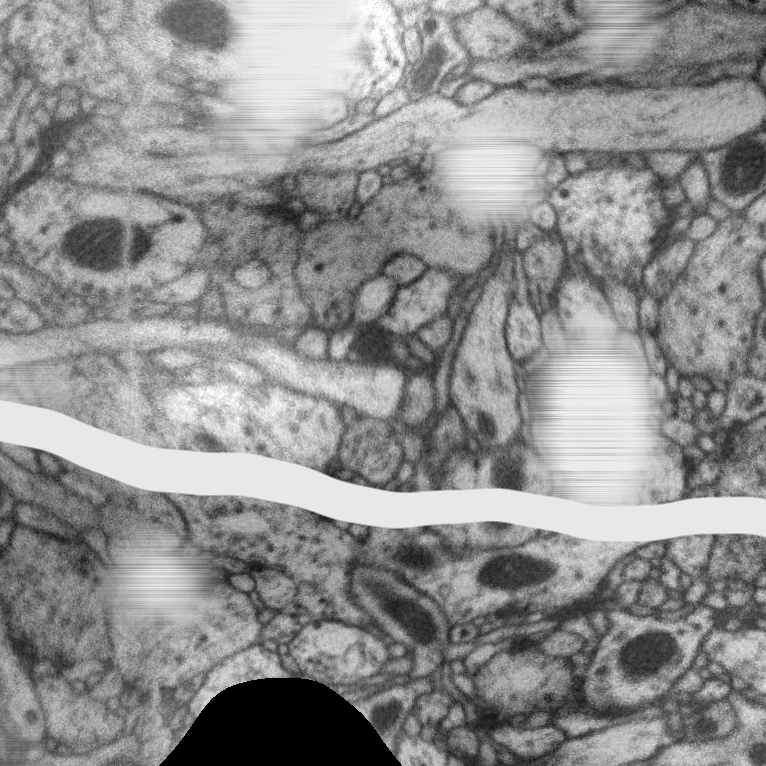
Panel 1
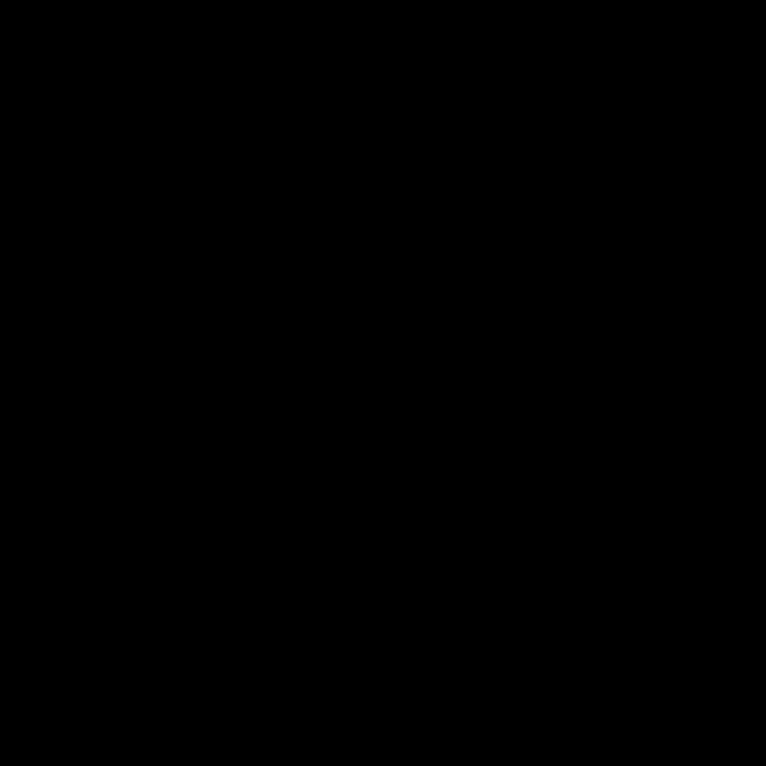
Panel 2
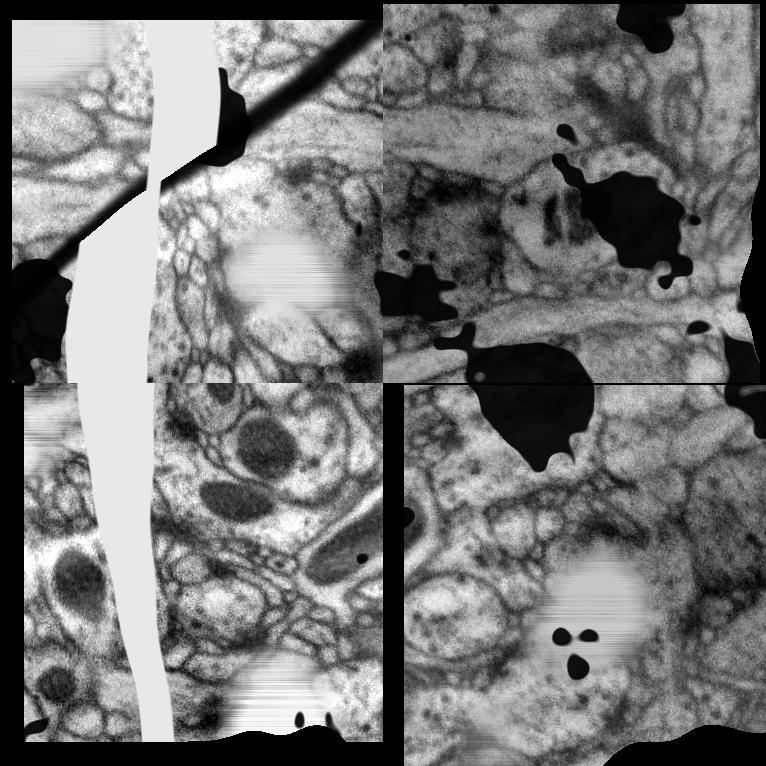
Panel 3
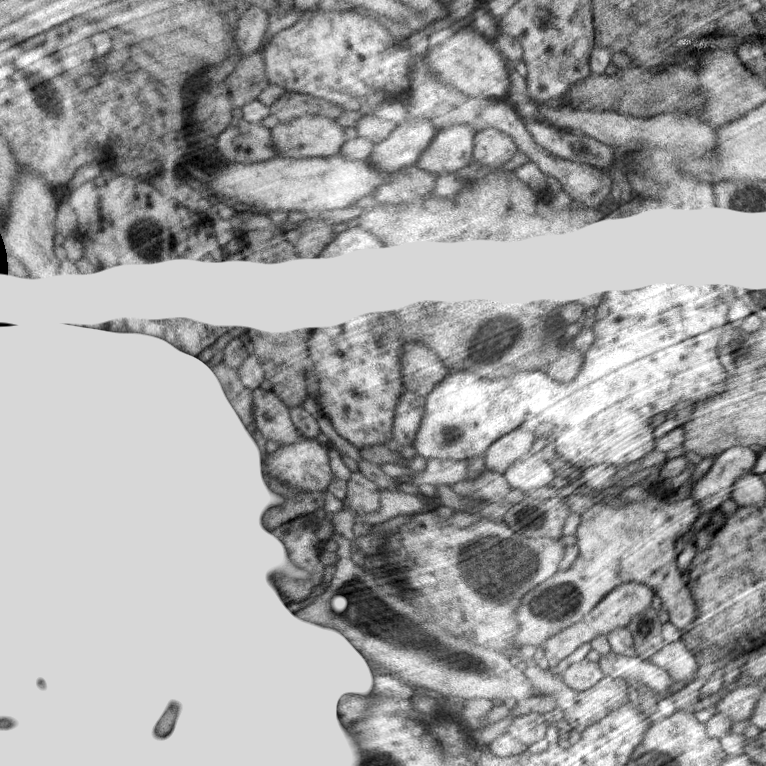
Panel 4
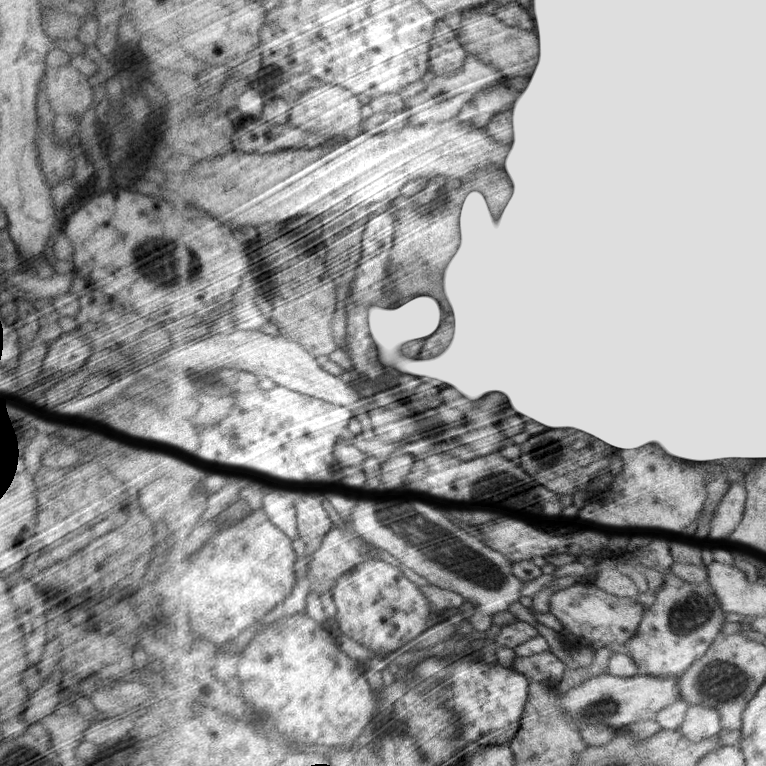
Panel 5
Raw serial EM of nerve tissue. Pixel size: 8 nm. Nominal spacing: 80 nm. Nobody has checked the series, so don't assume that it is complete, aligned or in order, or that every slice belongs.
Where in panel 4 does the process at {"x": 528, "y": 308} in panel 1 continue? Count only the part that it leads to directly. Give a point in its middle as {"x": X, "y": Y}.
{"x": 528, "y": 473}

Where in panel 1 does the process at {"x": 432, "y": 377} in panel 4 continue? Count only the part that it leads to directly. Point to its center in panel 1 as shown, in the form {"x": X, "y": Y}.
{"x": 405, "y": 268}

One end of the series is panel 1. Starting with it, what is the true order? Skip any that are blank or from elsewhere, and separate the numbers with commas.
1, 3, 5, 4

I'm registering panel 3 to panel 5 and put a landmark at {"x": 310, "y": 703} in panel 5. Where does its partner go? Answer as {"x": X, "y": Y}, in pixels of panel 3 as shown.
{"x": 561, "y": 705}

